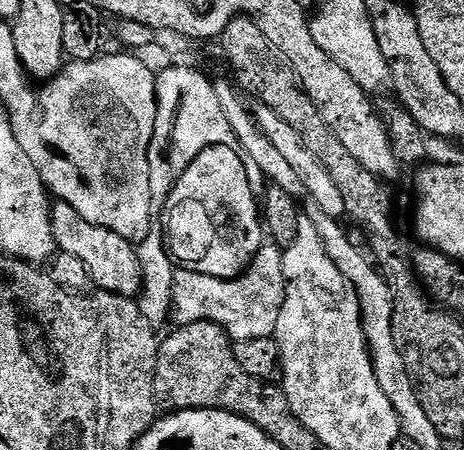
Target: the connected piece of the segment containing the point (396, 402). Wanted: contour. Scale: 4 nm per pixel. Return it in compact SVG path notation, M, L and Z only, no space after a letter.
M307 198L304 205L305 218L314 226L328 257L332 257L332 265L340 269L344 277L346 286L350 288L352 294L358 299L358 307L362 311L362 328L366 344L370 346L370 360L376 373L376 381L380 381L380 389L392 401L392 407L398 414L399 428L406 427L430 427L428 416L424 409L420 409L420 401L414 392L414 382L404 365L404 357L400 357L400 349L396 349L396 337L392 337L392 305L391 295L388 293L387 286L384 285L382 276L369 254L361 246L354 247L352 240L346 236L346 231L341 226L339 220L328 217L316 201Z

